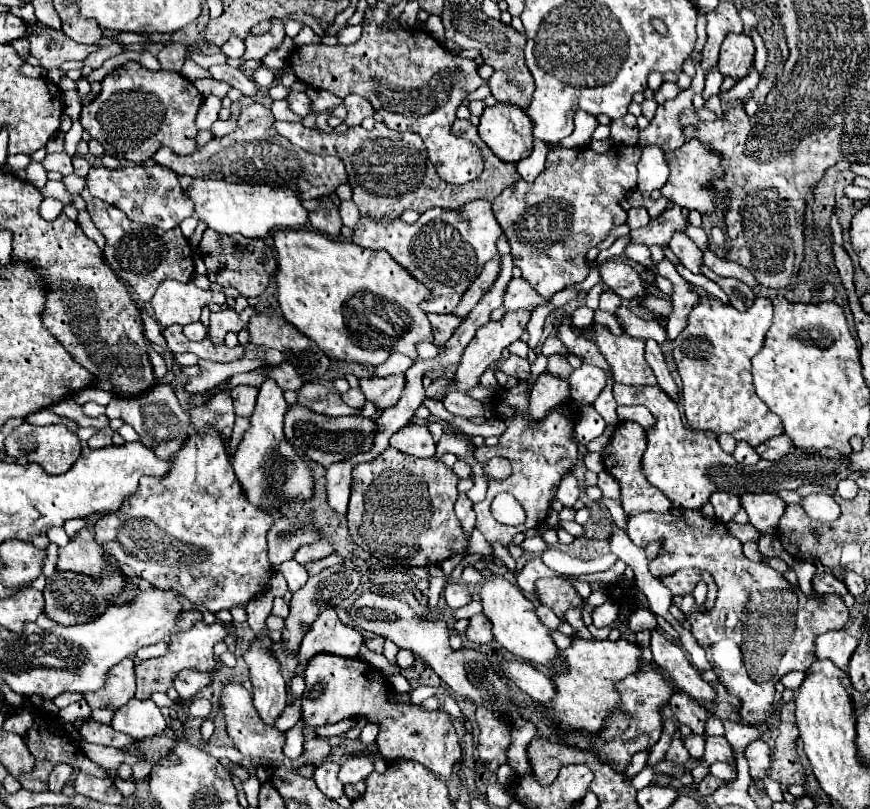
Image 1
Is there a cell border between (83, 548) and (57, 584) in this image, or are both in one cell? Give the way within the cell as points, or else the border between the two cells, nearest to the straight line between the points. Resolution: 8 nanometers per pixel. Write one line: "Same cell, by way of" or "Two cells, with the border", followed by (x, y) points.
Two cells, with the border (57, 570), (63, 572), (71, 571), (74, 573), (87, 575), (95, 580), (102, 579), (102, 577), (105, 574), (122, 574)

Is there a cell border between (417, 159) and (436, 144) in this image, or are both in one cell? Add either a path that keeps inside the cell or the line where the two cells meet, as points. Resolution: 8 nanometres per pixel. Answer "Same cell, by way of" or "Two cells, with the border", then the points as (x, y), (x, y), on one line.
Two cells, with the border (392, 129), (401, 132), (411, 131), (417, 133), (426, 146), (429, 160), (435, 167), (436, 173), (440, 176), (440, 179), (450, 184)

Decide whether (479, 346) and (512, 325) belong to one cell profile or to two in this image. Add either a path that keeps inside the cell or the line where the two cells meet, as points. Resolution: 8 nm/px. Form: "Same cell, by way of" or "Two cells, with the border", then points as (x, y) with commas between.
Same cell, by way of (498, 342)

